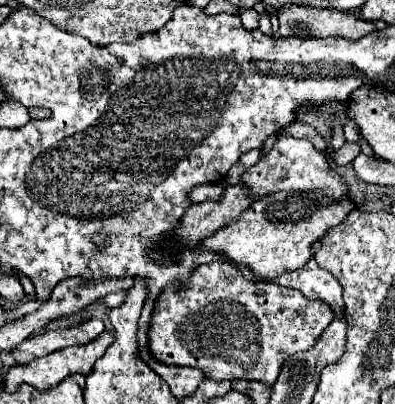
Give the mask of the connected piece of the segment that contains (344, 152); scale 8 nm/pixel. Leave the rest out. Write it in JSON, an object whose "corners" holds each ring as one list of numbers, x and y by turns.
{"corners":[[346,141,340,149,334,151,334,161,336,161,338,165,348,165,348,163,352,163,352,161,356,159,358,153,360,153,360,145]]}

